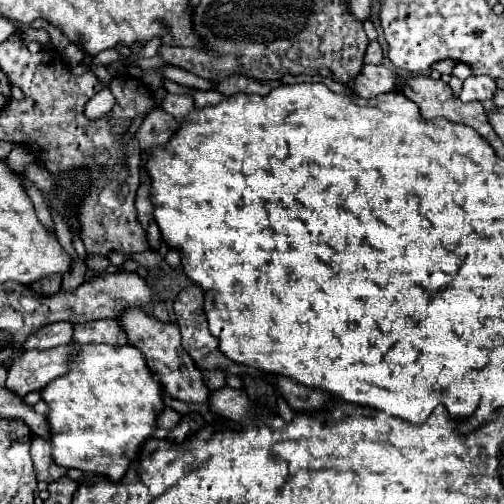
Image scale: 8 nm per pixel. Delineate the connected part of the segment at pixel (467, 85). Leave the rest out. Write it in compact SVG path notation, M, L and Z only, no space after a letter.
M480 74L480 76L468 76L468 78L464 80L464 88L462 88L462 92L458 94L458 98L460 98L462 102L490 100L492 94L494 94L494 90L496 90L496 82L490 80L490 78L486 78L484 74Z

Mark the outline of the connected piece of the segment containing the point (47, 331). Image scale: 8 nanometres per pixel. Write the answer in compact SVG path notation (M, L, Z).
M58 322L58 324L50 324L44 326L42 330L38 330L36 334L28 336L26 342L22 344L24 350L50 350L54 346L62 346L62 344L70 344L72 342L72 330L74 326L68 322Z

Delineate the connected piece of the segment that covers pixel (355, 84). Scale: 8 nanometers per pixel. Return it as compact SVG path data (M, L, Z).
M364 64L360 74L346 86L362 98L374 98L378 94L392 92L396 88L396 84L398 84L396 74L392 70L388 70L386 66Z

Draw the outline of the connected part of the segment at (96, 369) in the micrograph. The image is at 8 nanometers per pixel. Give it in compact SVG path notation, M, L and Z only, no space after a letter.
M82 344L70 360L70 370L42 388L42 400L48 404L50 446L52 458L64 468L78 468L82 472L104 474L112 480L120 480L128 464L138 456L144 440L156 430L156 416L162 412L162 386L154 380L142 352L134 346L108 346L108 344Z

